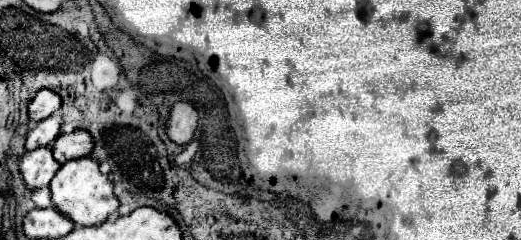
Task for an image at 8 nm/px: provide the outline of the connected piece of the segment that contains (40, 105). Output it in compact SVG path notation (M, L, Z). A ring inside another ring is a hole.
M40 90L28 104L28 118L34 122L40 122L44 118L48 118L54 110L58 110L62 104L60 96L54 94L52 90Z

